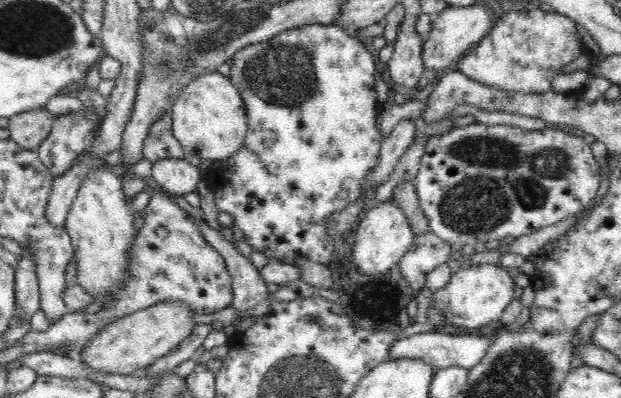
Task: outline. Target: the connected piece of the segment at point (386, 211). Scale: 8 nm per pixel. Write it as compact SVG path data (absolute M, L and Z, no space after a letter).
M393 199L382 201L378 205L374 205L372 209L365 209L355 226L354 232L356 242L351 247L352 261L358 268L358 272L364 275L388 273L408 253L416 237L410 224L408 224L408 220L406 220L406 215Z

